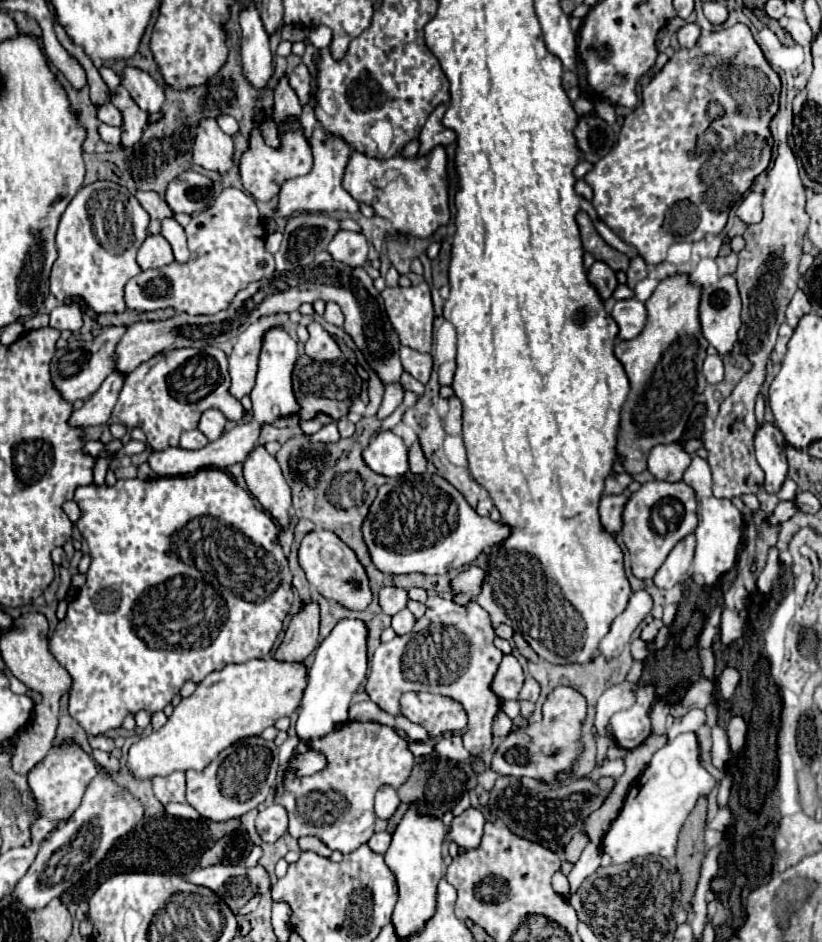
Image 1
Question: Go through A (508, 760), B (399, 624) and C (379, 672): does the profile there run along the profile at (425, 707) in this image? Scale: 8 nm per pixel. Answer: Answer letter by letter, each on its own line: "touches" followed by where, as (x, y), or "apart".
A: apart
B: apart
C: touches (439, 694)

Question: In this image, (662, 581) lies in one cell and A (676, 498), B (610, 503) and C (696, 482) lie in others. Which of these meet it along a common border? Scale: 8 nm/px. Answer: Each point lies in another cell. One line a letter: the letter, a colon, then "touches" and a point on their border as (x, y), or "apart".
A: touches (670, 551)
B: apart
C: touches (694, 550)

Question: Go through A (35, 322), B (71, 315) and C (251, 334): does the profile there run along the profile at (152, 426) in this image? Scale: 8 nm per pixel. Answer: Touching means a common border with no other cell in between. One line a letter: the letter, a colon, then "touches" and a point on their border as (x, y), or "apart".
A: apart
B: apart
C: touches (229, 381)

